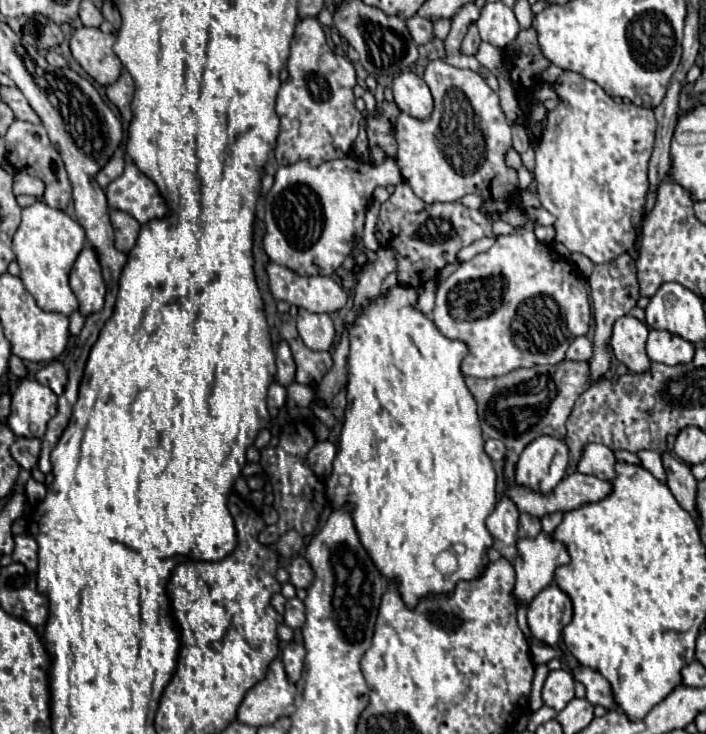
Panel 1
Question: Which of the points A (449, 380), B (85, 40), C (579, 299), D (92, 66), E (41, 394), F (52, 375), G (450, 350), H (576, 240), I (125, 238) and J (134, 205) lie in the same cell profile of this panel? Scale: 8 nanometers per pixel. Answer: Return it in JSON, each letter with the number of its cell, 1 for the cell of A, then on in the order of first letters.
{"A":1,"B":2,"C":3,"D":2,"E":4,"F":5,"G":1,"H":6,"I":7,"J":8}

